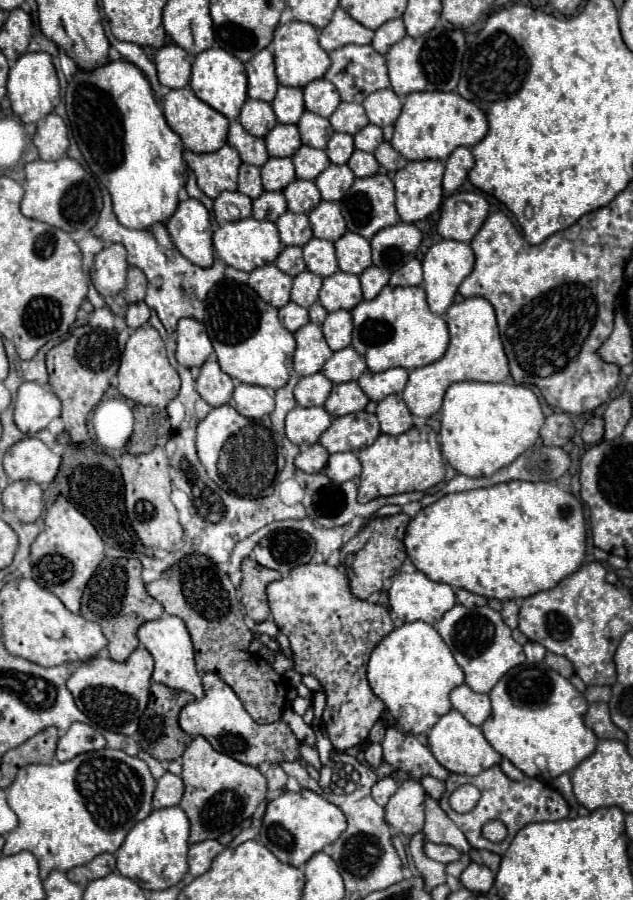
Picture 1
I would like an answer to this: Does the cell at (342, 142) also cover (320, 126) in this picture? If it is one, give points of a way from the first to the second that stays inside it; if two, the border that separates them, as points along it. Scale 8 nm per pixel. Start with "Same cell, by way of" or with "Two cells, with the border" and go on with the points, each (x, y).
Two cells, with the border (326, 150), (326, 147), (328, 146), (328, 141), (332, 138), (332, 135), (335, 132)

